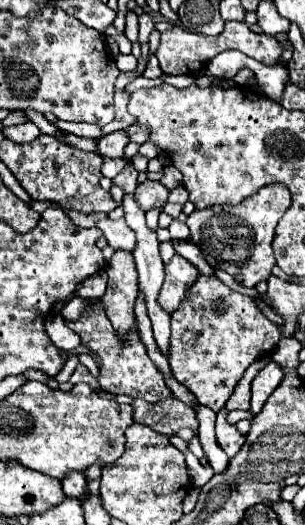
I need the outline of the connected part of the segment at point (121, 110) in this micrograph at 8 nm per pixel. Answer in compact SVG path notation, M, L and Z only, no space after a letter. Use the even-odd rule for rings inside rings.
M125 90L115 92L115 120L101 128L103 134L111 134L115 130L123 130L133 124L133 116L129 116L127 112L127 100L129 100L129 94Z

